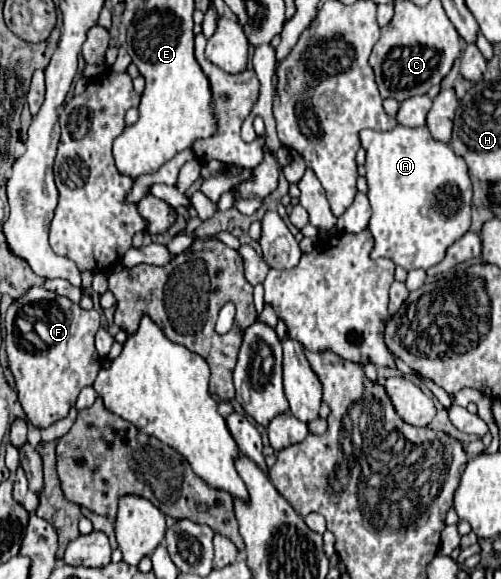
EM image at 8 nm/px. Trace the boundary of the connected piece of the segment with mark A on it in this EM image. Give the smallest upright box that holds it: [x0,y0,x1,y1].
[361,125,471,269]

